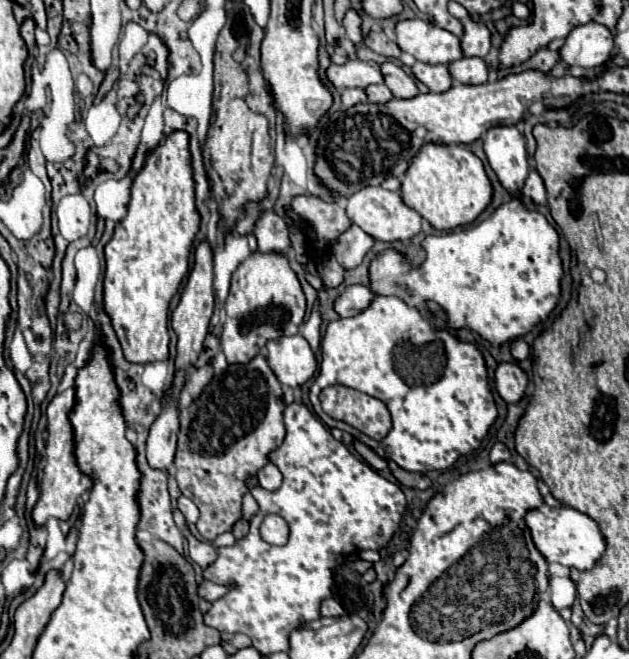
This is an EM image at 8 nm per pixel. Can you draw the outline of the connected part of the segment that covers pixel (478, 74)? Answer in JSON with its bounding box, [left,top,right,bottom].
[448,57,488,85]

